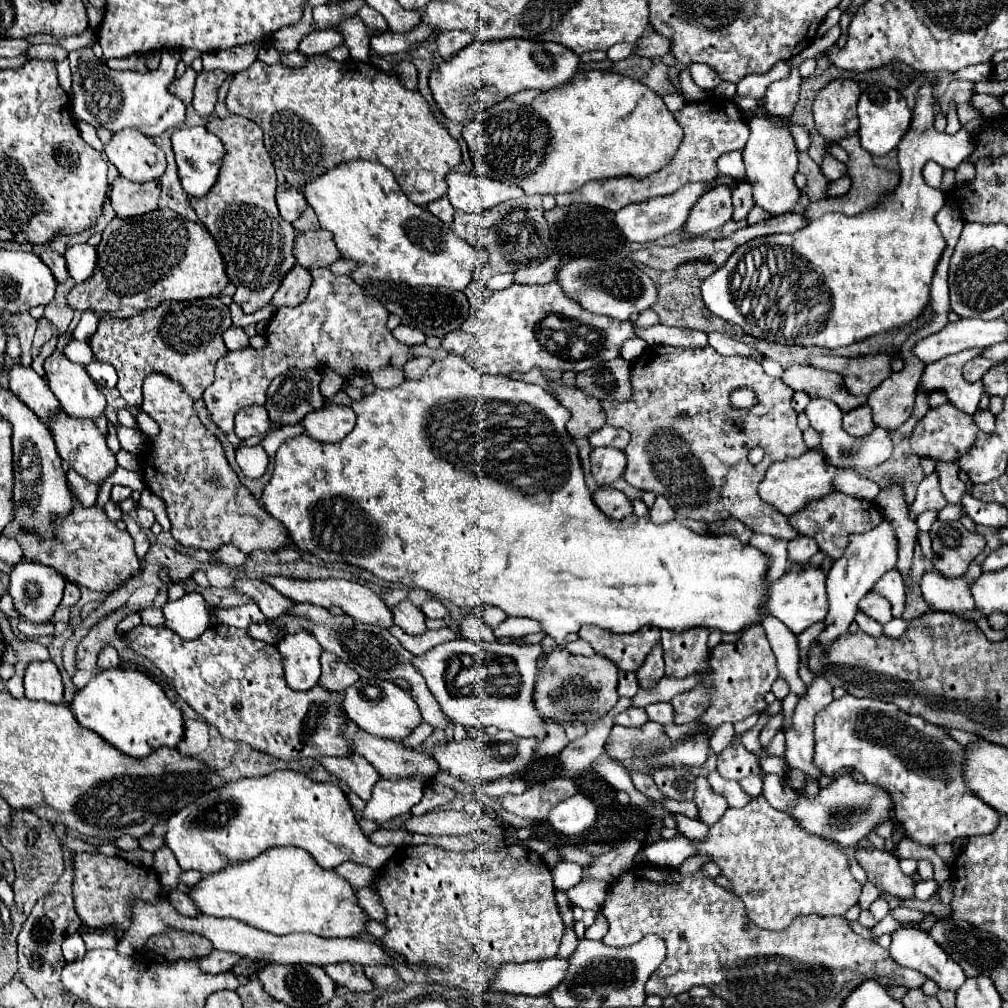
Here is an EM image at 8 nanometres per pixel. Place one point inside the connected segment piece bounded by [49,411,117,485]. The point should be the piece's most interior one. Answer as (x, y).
(80, 443)

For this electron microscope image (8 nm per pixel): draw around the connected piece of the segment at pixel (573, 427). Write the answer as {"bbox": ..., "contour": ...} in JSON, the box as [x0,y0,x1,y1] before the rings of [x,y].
{"bbox":[547,379,605,437],"contour":[[[547,379],[549,381],[549,393],[561,401],[565,409],[569,409],[571,419],[567,421],[567,433],[577,437],[589,437],[595,429],[601,429],[605,425],[605,413],[601,411],[601,403],[583,393],[575,385],[567,385],[561,379]]]}

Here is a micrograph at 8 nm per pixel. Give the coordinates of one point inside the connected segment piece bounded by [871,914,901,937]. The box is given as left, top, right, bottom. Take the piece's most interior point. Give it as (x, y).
(888, 925)

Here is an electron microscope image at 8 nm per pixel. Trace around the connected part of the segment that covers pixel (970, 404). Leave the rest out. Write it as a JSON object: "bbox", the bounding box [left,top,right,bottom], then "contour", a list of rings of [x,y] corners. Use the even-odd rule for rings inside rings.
{"bbox":[919,349,983,415],"contour":[[[969,349],[969,351],[961,351],[957,355],[949,355],[933,365],[927,365],[925,373],[921,377],[919,389],[923,389],[923,391],[943,389],[947,393],[949,401],[957,409],[973,415],[977,411],[977,405],[979,405],[979,399],[983,393],[983,383],[965,381],[961,375],[961,369],[969,359],[973,359],[981,353],[983,353],[983,349]]]}

